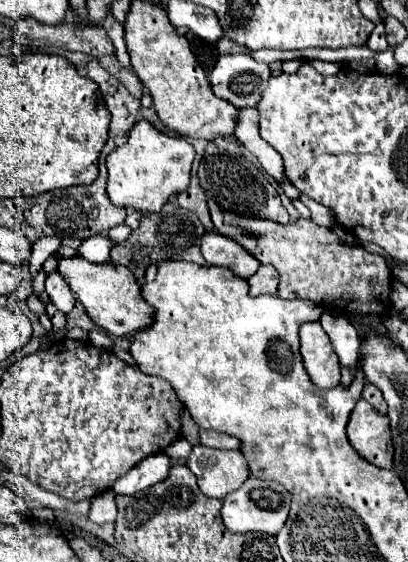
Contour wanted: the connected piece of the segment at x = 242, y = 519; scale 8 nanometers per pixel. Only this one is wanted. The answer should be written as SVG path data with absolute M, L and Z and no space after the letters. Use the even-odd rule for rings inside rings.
M251 477L245 481L245 485L239 491L233 491L223 501L223 523L233 533L247 533L247 531L259 531L267 535L277 535L289 515L291 495L285 493L285 501L281 501L275 509L261 509L251 501L251 491L254 489L266 489L267 481Z

